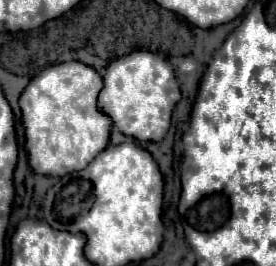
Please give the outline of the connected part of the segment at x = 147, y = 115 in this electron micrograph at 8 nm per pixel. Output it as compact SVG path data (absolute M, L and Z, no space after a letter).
M133 52L107 66L103 90L97 98L97 108L111 118L113 126L139 142L159 142L171 126L171 112L179 102L181 92L171 66L153 52Z

